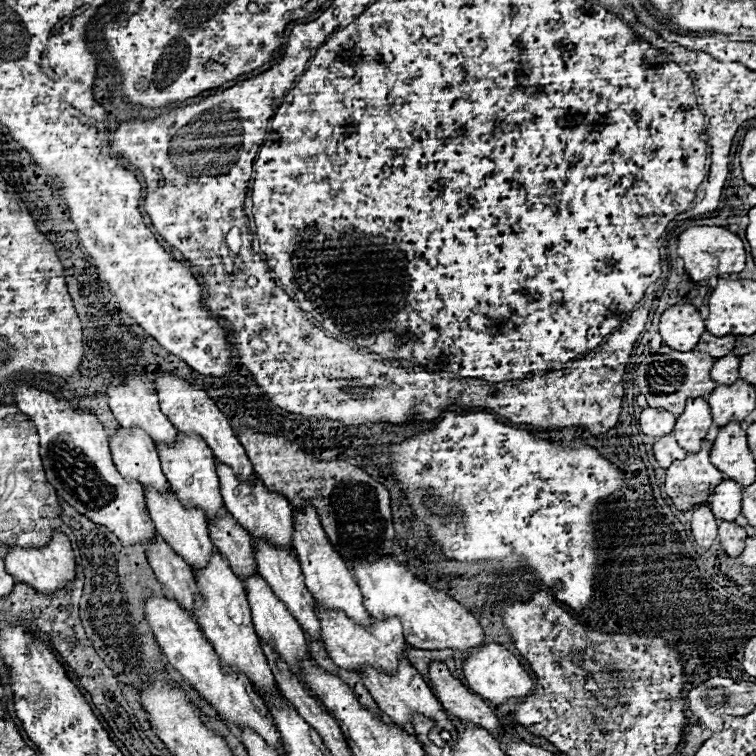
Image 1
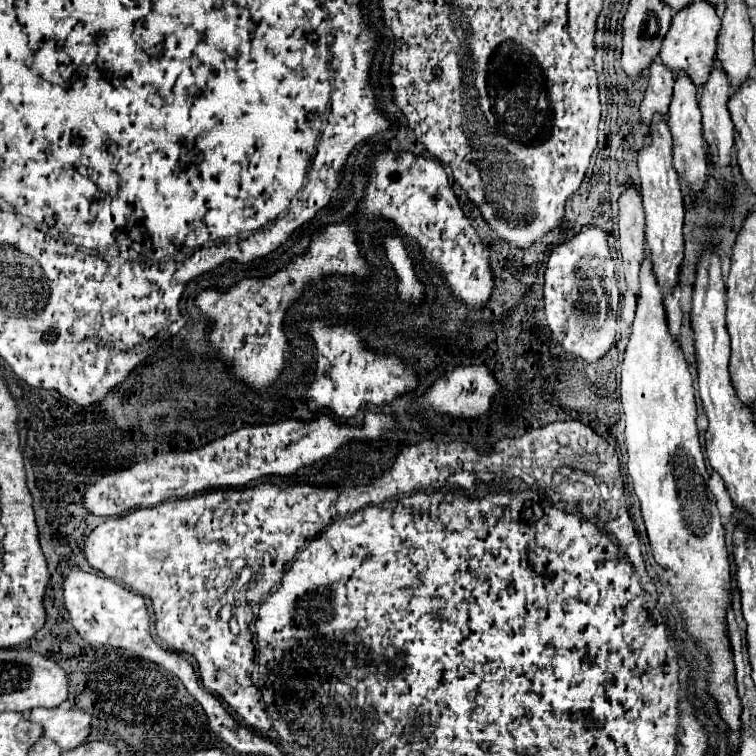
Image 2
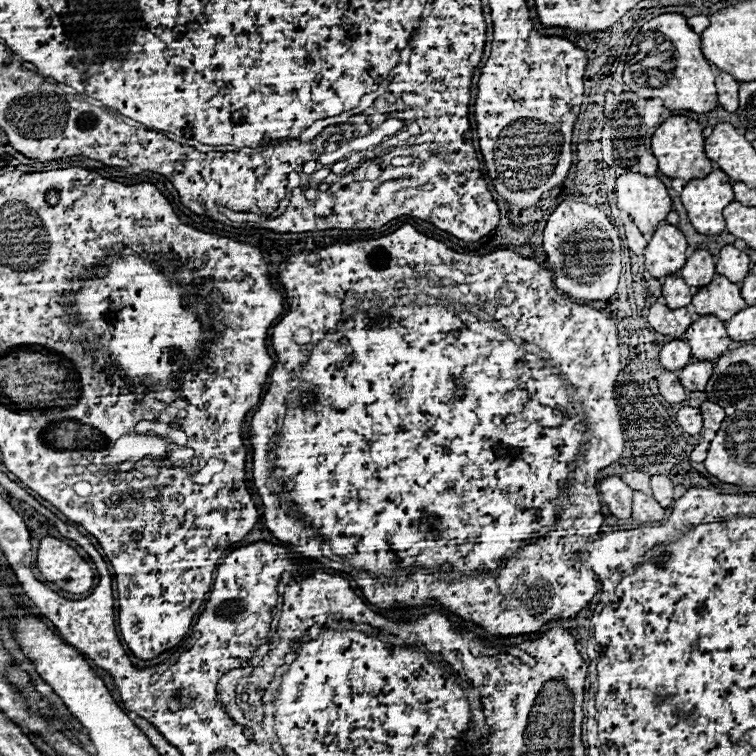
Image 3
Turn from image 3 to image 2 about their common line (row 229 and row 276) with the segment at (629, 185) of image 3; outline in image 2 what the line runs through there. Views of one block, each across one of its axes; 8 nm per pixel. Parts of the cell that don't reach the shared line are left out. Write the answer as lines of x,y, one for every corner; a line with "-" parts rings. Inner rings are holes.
646,258
640,266
640,296
636,306
636,318
632,322
630,342
622,362
622,408
626,418
626,448
628,448
628,476
632,478
636,496
642,504
642,516
646,522
646,532
650,538
650,546
656,562
668,570
670,584
676,590
676,600
680,602
680,610
684,614
686,630
698,640
698,644
712,658
712,674
710,674
710,694
720,704
720,714
732,730
730,744
738,746
740,732
740,700
736,692
734,678
734,662
732,652
728,650
726,636
726,608
730,604
730,562
728,550
724,544
724,528
720,522
720,512
716,508
716,498
708,490
708,470
704,464
702,448
698,442
696,428
696,402
694,402
694,386
688,362
676,338
668,330
664,296
658,286
658,280
652,270
650,258

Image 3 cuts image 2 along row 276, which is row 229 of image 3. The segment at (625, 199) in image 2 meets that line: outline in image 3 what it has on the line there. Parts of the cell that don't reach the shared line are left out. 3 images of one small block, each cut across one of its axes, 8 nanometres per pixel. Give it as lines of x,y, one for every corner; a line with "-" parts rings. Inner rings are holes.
628,224
626,226
626,242
628,242
628,248
634,252
634,254
644,254
644,248
646,248
646,238
640,234
640,230
634,226
634,224

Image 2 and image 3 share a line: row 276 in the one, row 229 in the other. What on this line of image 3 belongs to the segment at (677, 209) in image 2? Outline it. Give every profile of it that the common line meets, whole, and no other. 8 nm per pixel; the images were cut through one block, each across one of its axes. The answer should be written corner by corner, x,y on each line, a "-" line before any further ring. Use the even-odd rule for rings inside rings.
658,226
644,252
646,270
654,278
676,274
686,264
686,248
686,238
676,226

